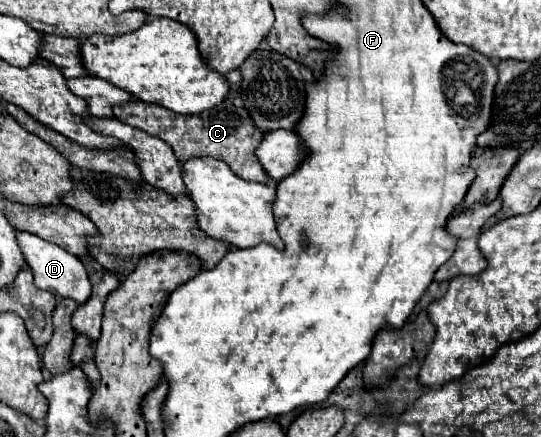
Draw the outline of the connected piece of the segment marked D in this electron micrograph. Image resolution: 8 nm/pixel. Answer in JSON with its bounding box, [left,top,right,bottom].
[16,231,92,305]

